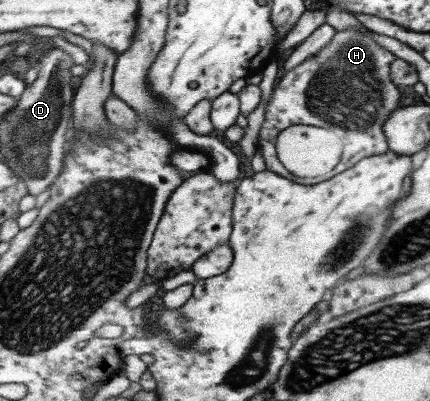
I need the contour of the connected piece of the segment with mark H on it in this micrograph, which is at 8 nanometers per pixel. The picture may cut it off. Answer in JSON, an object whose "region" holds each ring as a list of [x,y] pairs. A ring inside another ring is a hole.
{"region":[[[349,27],[336,30],[324,49],[285,72],[275,83],[257,139],[257,148],[267,170],[296,183],[312,185],[350,170],[362,159],[388,153],[388,137],[383,127],[399,108],[402,97],[391,78],[391,66],[397,58],[394,52],[378,45],[371,33]],[[298,124],[325,127],[339,133],[345,147],[342,160],[335,169],[320,177],[306,178],[293,175],[281,163],[277,154],[278,136],[284,129]]]}

